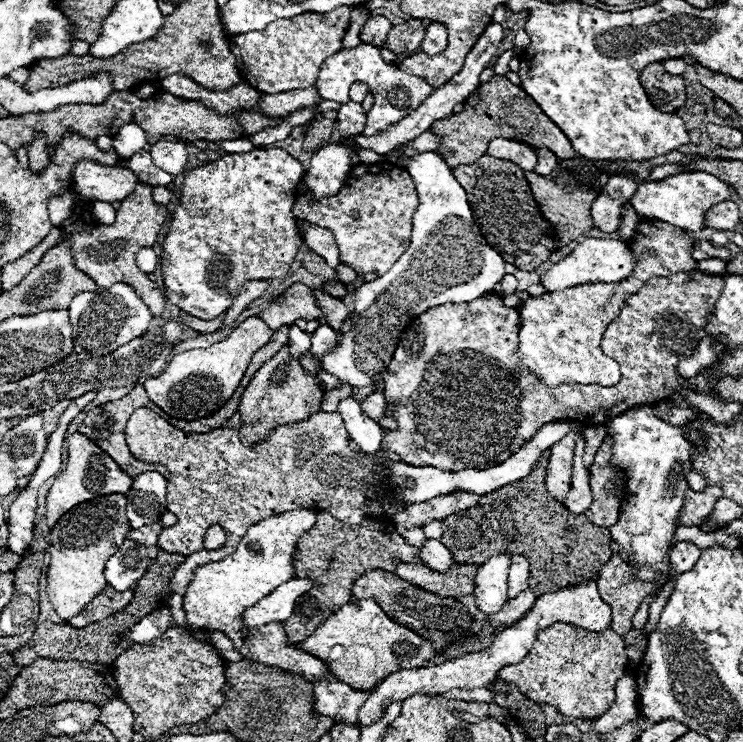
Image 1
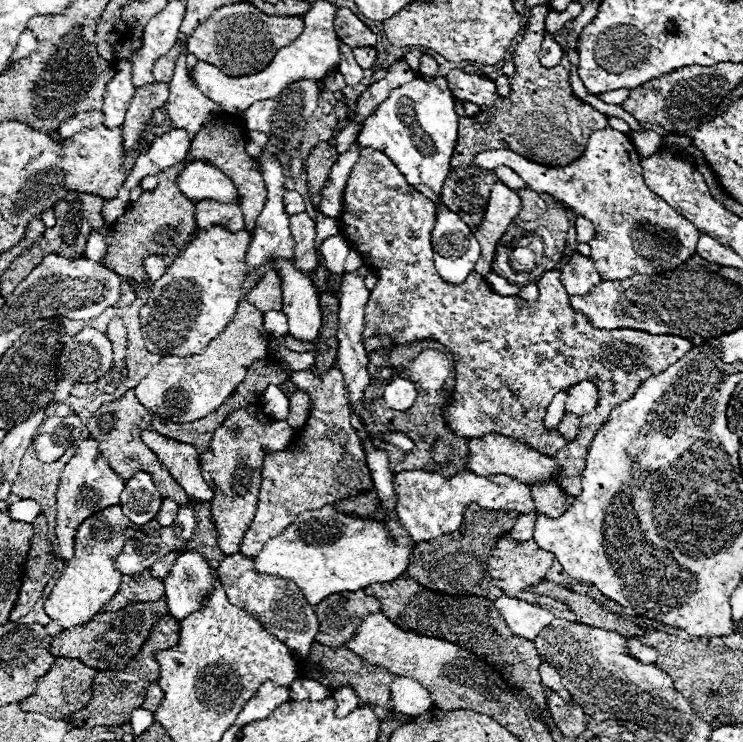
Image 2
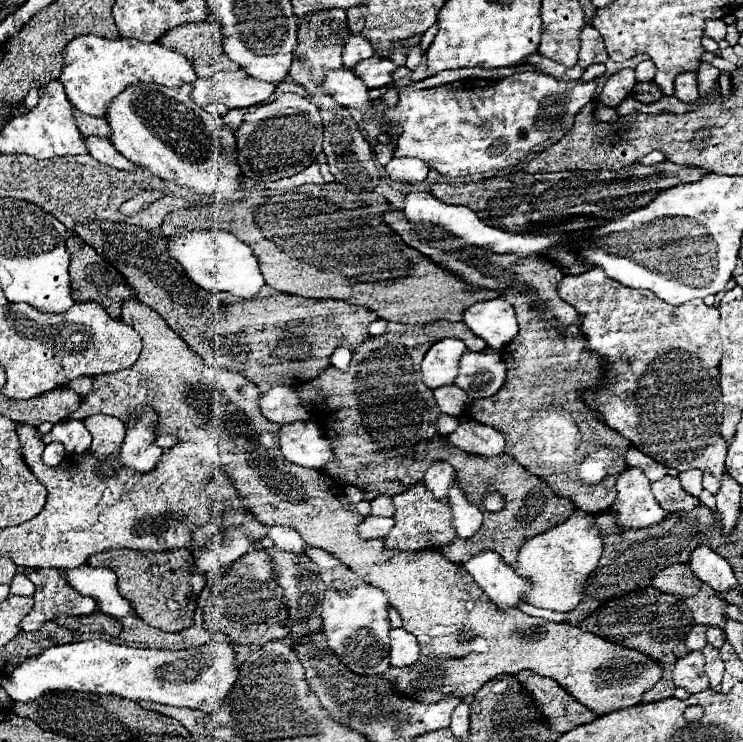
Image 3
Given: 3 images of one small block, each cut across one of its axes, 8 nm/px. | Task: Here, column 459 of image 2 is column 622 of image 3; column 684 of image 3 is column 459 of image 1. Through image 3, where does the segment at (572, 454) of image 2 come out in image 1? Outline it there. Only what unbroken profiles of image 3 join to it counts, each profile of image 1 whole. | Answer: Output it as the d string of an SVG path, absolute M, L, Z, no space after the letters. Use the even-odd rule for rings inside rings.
M692 270L692 272L678 272L678 274L672 274L668 278L664 276L656 276L656 278L650 278L636 294L632 294L626 304L622 306L620 314L614 318L614 322L610 322L610 326L606 328L606 334L602 338L602 350L614 358L618 364L620 364L620 372L622 372L622 380L616 384L616 386L600 386L600 384L566 384L566 386L558 386L558 388L546 388L542 382L538 382L530 372L526 372L526 368L520 364L520 356L518 356L518 310L516 308L510 308L510 306L504 306L500 296L498 294L492 294L490 298L478 298L474 302L462 302L462 304L444 304L444 306L436 306L434 310L428 310L426 314L420 314L418 318L414 318L410 322L410 326L406 328L406 332L400 336L400 342L398 342L398 348L394 352L394 358L388 366L388 376L386 376L386 382L384 382L384 394L386 394L386 402L392 404L388 410L392 412L394 420L396 420L396 428L394 430L386 430L384 434L384 440L388 444L388 448L398 454L402 458L404 464L410 464L410 466L436 466L436 468L442 468L442 470L464 470L464 468L490 468L490 466L496 466L496 464L502 464L506 458L510 458L512 454L518 452L518 448L522 446L524 440L530 440L536 430L548 422L554 422L554 420L574 420L574 422L582 422L584 426L598 426L598 424L608 424L614 416L626 412L628 408L632 406L640 406L640 404L656 404L660 400L666 400L670 398L676 388L680 388L680 384L684 382L678 372L676 372L676 364L678 360L682 358L690 358L696 350L696 344L700 338L704 338L704 324L708 320L708 314L712 314L714 310L714 304L716 300L720 298L720 292L724 288L724 280L722 276L708 276L708 274L702 274L698 270Z

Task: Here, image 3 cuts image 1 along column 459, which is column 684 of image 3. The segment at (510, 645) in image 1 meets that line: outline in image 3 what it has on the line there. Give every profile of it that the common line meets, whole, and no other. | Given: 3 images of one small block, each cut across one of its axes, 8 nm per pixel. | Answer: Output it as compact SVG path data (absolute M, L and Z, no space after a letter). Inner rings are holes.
M690 652L688 656L680 658L674 666L674 686L676 688L684 688L690 694L702 692L706 688L710 688L708 678L704 674L704 656L702 652Z

